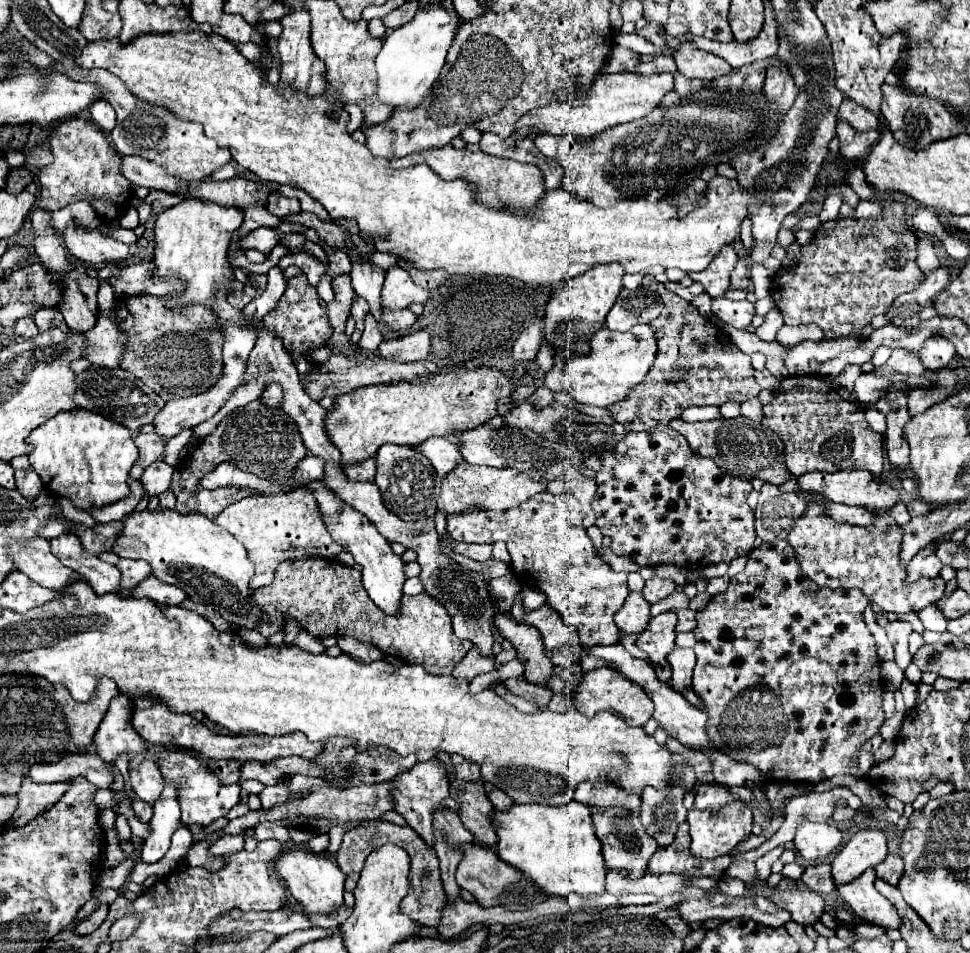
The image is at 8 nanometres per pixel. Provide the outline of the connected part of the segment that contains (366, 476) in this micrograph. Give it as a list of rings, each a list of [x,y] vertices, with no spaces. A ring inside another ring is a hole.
[[[370,458],[370,460],[364,460],[362,464],[354,464],[354,466],[346,466],[344,468],[346,476],[350,480],[364,480],[364,482],[372,482],[374,480],[374,474],[376,474],[376,460]]]

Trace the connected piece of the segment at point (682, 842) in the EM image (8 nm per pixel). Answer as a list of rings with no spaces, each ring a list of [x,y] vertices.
[[[684,822],[674,842],[666,848],[658,848],[654,856],[650,858],[650,872],[652,874],[674,874],[685,875],[690,883],[694,877],[713,877],[716,880],[724,878],[726,870],[730,866],[730,855],[720,856],[712,860],[696,858],[690,853],[690,834],[688,834],[688,822]]]

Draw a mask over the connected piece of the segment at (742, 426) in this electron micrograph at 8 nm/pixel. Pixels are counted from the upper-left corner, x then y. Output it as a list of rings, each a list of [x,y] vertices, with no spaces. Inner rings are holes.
[[[736,416],[730,420],[712,420],[712,422],[684,422],[682,418],[676,418],[670,422],[674,430],[678,430],[682,436],[686,436],[690,448],[698,452],[704,458],[712,458],[722,472],[744,476],[744,478],[760,478],[764,482],[772,482],[776,486],[790,480],[790,472],[784,462],[784,442],[776,432],[770,428],[764,428],[760,422],[754,424],[752,420],[746,420],[744,416]]]

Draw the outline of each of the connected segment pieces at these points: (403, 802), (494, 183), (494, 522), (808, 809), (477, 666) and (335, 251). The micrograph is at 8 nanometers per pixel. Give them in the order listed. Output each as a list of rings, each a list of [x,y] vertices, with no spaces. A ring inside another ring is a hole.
[[[434,758],[428,762],[416,762],[414,768],[398,774],[394,780],[394,804],[396,804],[396,812],[400,816],[404,816],[404,820],[408,822],[408,826],[412,830],[416,830],[420,834],[422,840],[426,840],[426,844],[434,844],[434,834],[432,834],[432,812],[438,808],[450,808],[450,810],[458,810],[458,802],[450,798],[448,792],[448,772],[446,768]]]
[[[454,146],[446,148],[432,148],[426,152],[414,152],[410,156],[394,158],[390,160],[392,168],[408,168],[412,164],[428,164],[440,178],[452,180],[452,178],[466,178],[470,180],[476,188],[480,188],[480,196],[476,196],[480,202],[488,204],[490,208],[498,206],[510,206],[510,208],[522,208],[528,210],[538,204],[540,196],[544,194],[544,182],[542,182],[542,172],[534,164],[520,164],[516,160],[506,160],[498,156],[490,156],[482,150],[470,152],[470,150],[458,150]]]
[[[550,492],[536,494],[526,504],[522,504],[514,514],[504,512],[466,512],[466,516],[446,516],[446,530],[456,542],[476,542],[476,544],[494,544],[498,540],[506,542],[508,552],[512,556],[512,572],[526,588],[538,588],[546,592],[548,606],[558,610],[566,624],[574,626],[580,644],[588,650],[594,646],[610,646],[618,644],[618,628],[614,624],[614,614],[618,608],[622,608],[626,600],[626,574],[612,572],[610,566],[596,554],[594,546],[590,544],[590,538],[586,534],[586,528],[582,526],[582,514],[580,514],[580,502],[574,494],[566,492],[562,496],[554,496]]]
[[[834,788],[834,790],[826,792],[826,794],[810,792],[810,794],[798,796],[798,798],[790,800],[786,804],[780,830],[770,840],[766,840],[762,846],[758,846],[756,850],[750,850],[746,854],[736,856],[734,862],[736,860],[756,862],[758,858],[762,858],[772,848],[776,848],[780,844],[786,844],[786,842],[792,842],[794,830],[798,828],[798,824],[804,822],[804,818],[810,818],[810,820],[816,820],[816,822],[826,822],[832,816],[834,806],[838,804],[838,800],[844,800],[852,809],[858,810],[862,808],[862,802],[858,800],[858,796],[854,796],[848,788]]]
[[[472,646],[468,656],[460,664],[456,664],[452,676],[460,678],[460,680],[472,680],[474,676],[492,672],[492,670],[494,670],[494,656],[482,656],[480,648]]]
[[[320,240],[318,244],[320,244],[320,248],[326,252],[326,258],[328,258],[326,268],[328,268],[328,274],[330,274],[332,278],[338,276],[338,274],[348,274],[348,272],[350,272],[350,266],[352,266],[352,264],[350,264],[346,252],[342,252],[340,248],[334,248],[334,246],[326,246],[324,240]]]

